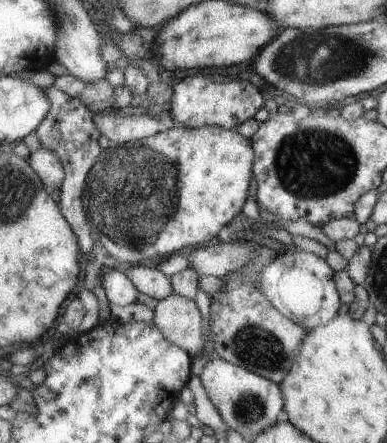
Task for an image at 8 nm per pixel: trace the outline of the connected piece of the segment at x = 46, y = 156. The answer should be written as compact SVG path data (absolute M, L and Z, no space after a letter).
M41 146L39 150L29 157L29 162L38 172L50 195L61 191L61 185L65 182L66 177L65 164L56 155L56 152Z

